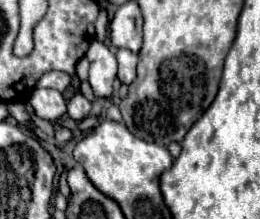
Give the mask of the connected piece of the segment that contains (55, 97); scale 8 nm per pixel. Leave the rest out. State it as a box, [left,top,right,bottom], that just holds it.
[28,88,66,122]

